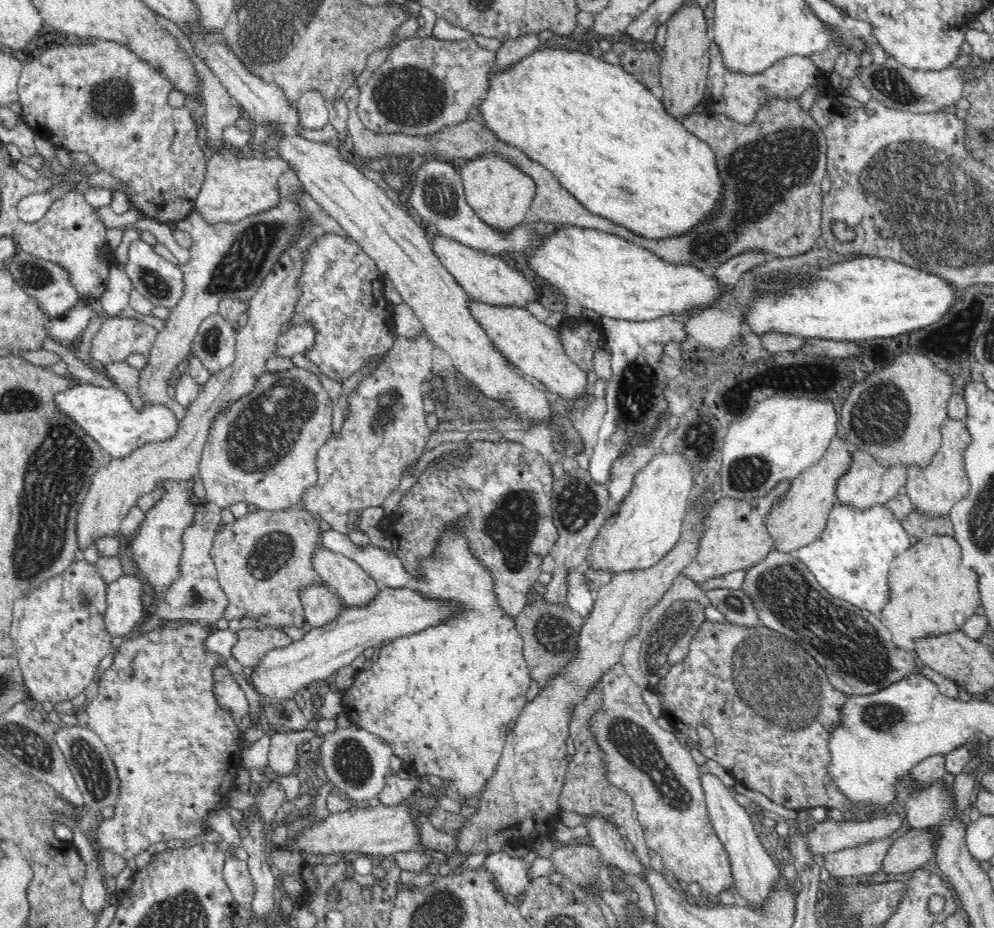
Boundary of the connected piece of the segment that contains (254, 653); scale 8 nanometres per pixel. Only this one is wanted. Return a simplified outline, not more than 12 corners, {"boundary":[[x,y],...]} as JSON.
{"boundary":[[267,626],[238,633],[233,657],[247,670],[270,649],[293,642]]}

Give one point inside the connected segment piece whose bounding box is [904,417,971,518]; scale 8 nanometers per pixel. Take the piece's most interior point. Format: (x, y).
(934, 490)

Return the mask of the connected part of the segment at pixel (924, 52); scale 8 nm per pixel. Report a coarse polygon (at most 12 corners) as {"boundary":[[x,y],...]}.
{"boundary":[[883,13],[874,41],[914,70],[944,70],[967,25],[932,30]]}

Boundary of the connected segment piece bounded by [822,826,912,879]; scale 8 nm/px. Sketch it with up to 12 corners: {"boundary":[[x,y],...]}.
{"boundary":[[912,830],[828,854],[831,879],[878,873],[891,845]]}

